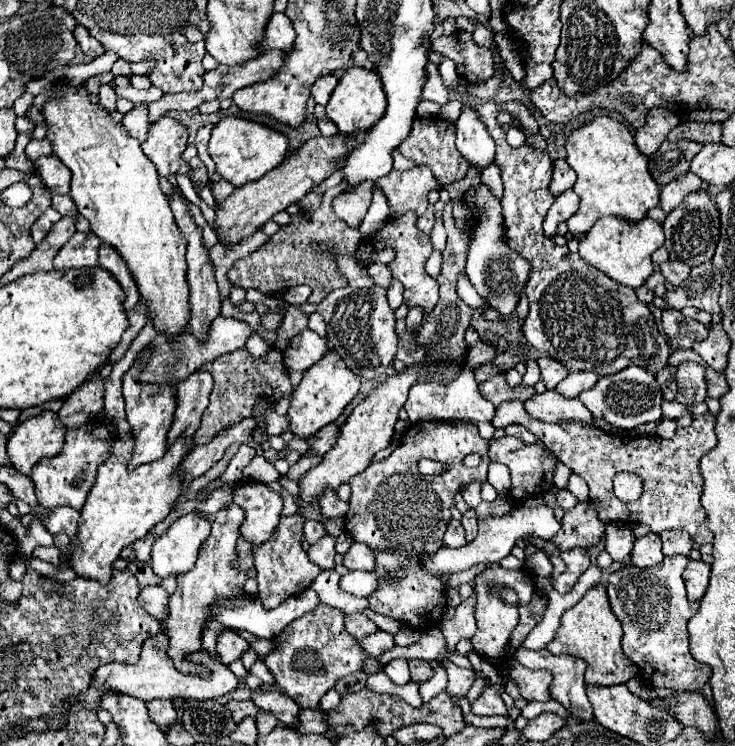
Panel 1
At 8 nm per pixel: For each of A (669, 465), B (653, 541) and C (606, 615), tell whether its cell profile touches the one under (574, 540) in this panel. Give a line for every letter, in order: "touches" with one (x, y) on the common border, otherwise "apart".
A: touches (596, 512)
B: apart
C: apart

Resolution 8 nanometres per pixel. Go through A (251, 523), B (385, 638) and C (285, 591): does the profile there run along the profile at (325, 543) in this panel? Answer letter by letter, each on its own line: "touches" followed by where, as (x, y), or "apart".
A: apart
B: apart
C: touches (313, 561)

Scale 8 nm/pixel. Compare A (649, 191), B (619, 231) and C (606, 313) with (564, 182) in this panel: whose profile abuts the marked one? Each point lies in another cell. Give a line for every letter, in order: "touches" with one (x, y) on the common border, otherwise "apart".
A: touches (573, 170)
B: apart
C: touches (550, 180)

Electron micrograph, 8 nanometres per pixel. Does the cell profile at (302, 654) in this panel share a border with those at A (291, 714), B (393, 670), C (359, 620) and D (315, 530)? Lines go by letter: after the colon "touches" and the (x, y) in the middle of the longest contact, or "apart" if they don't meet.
A: touches (291, 698)
B: apart
C: touches (348, 631)
D: apart

